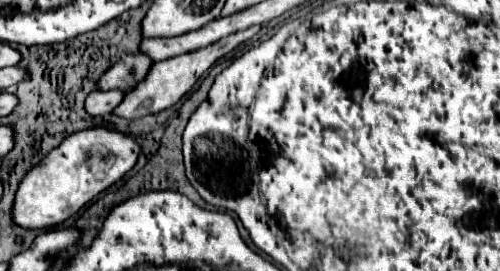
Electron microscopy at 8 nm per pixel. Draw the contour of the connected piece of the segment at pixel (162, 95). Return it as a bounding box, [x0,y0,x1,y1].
[113,27,259,119]

